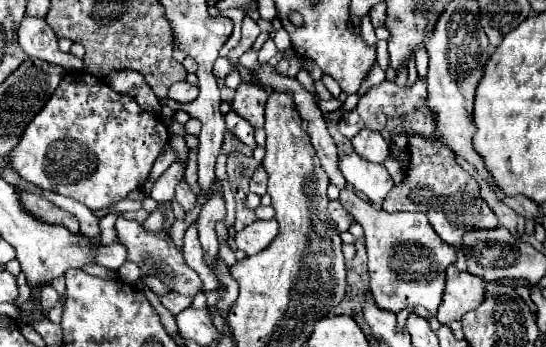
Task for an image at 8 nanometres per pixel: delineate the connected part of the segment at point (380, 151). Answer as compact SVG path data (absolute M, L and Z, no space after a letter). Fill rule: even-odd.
M364 129L352 139L352 145L354 145L354 151L366 157L368 161L384 163L384 159L388 157L388 143L380 133Z

